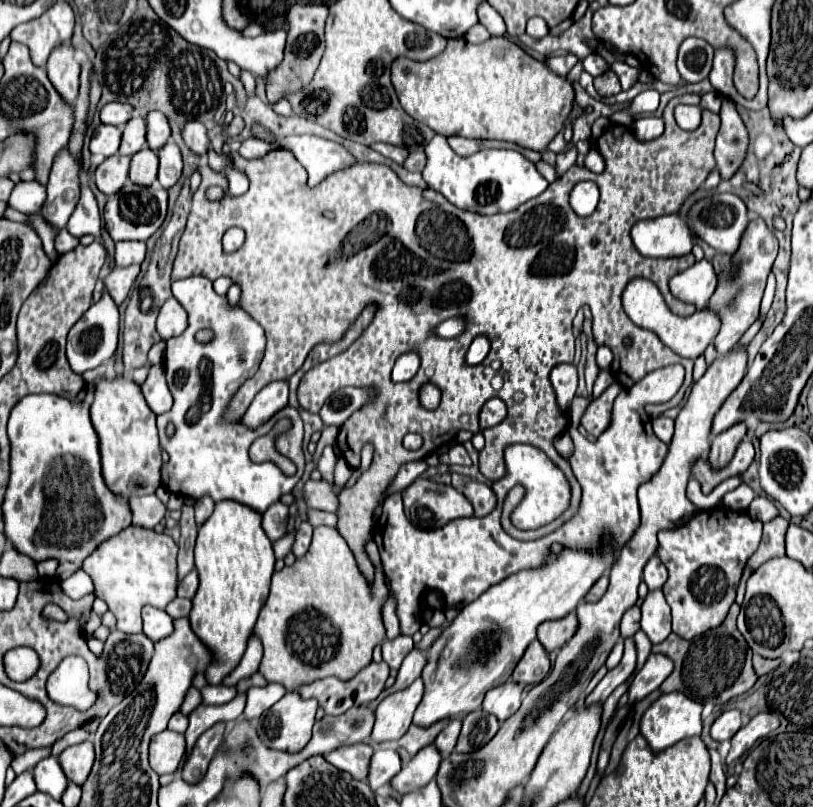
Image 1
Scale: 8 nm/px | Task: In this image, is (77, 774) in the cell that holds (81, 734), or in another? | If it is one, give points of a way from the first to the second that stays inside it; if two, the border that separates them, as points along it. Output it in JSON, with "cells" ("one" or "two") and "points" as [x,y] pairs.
{"cells":"two","points":[[58,757],[60,757],[60,754],[64,752],[66,748],[69,748],[70,746],[75,746],[76,744],[81,744]]}

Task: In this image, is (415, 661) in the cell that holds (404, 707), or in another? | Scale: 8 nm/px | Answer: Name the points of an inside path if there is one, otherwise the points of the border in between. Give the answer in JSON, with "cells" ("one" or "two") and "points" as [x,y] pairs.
{"cells":"two","points":[[374,711],[385,697],[390,696],[394,692],[405,690],[418,678],[421,678]]}

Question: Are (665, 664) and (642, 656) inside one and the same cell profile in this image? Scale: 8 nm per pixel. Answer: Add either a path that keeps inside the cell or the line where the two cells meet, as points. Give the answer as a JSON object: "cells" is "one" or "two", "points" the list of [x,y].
{"cells":"two","points":[[629,686],[634,681],[636,674],[638,674],[638,672],[640,672],[640,670],[644,667],[646,660],[648,660],[652,653]]}

